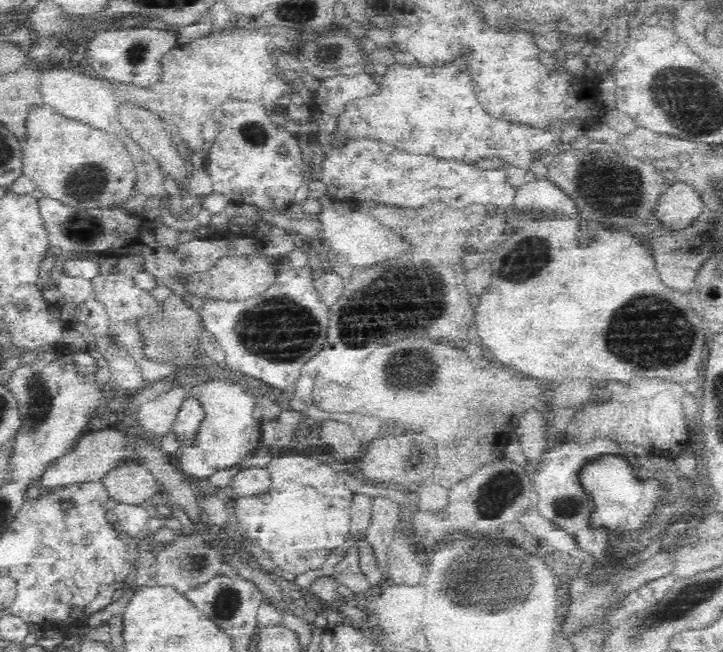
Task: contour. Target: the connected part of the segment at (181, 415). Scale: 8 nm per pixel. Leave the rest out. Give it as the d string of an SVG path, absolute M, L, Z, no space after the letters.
M188 395L184 402L182 402L180 410L178 410L174 426L171 430L180 445L191 443L195 439L204 417L202 403Z

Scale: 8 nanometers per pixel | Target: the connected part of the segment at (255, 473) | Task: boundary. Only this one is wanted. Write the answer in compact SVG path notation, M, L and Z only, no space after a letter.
M242 468L227 483L226 495L234 497L256 497L268 492L271 485L267 468Z

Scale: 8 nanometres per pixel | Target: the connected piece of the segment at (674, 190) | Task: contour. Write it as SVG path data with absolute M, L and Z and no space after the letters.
M670 181L663 194L658 198L656 218L662 226L672 230L687 230L704 212L702 199L695 188L684 182Z

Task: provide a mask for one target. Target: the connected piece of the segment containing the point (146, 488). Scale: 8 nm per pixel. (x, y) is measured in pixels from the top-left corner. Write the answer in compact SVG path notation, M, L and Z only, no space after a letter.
M132 457L107 472L102 483L113 505L124 503L153 507L163 493L154 475Z

